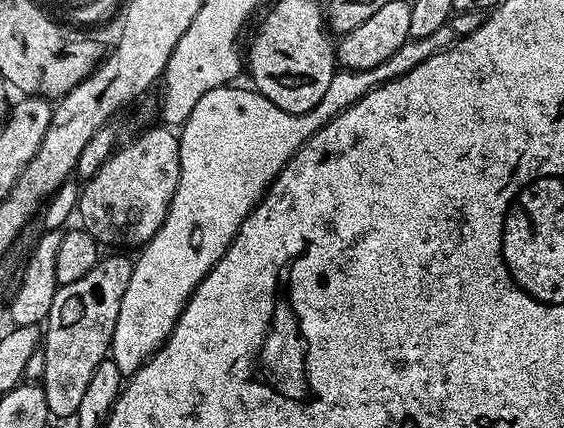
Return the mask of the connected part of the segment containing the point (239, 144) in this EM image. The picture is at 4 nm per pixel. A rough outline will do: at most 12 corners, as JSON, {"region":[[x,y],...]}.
{"region":[[449,24],[292,114],[236,85],[179,134],[161,229],[133,260],[109,358],[166,343],[287,161],[376,87],[451,46]]}

